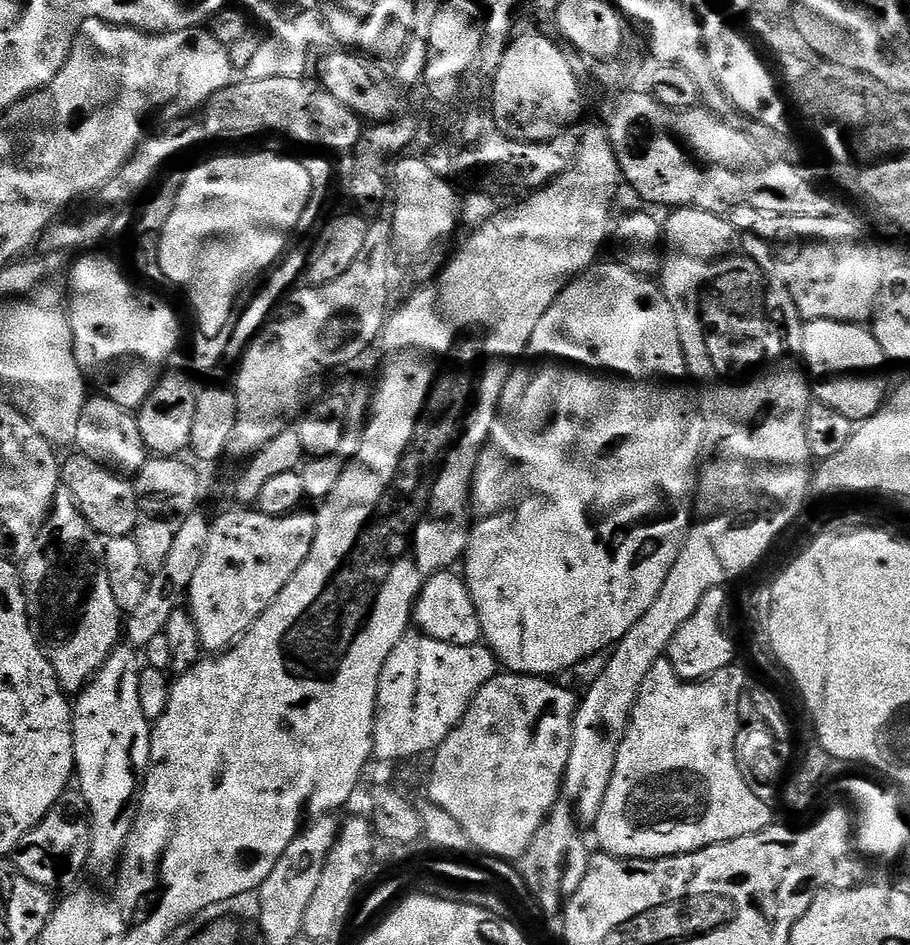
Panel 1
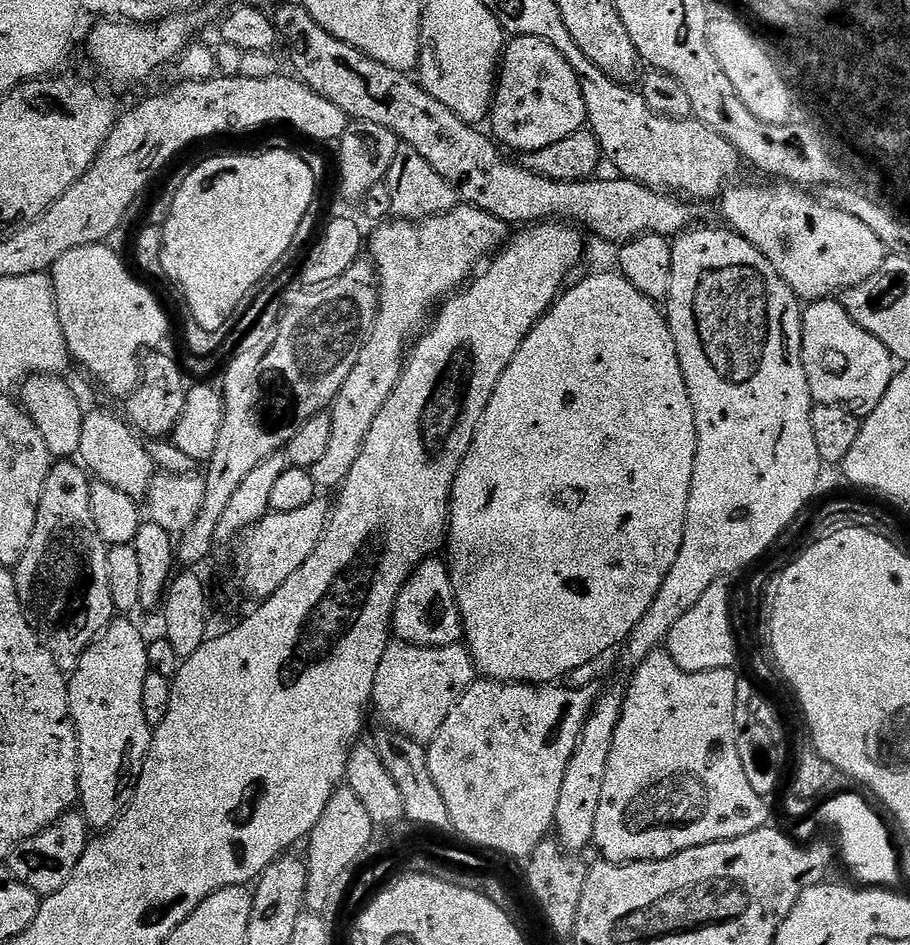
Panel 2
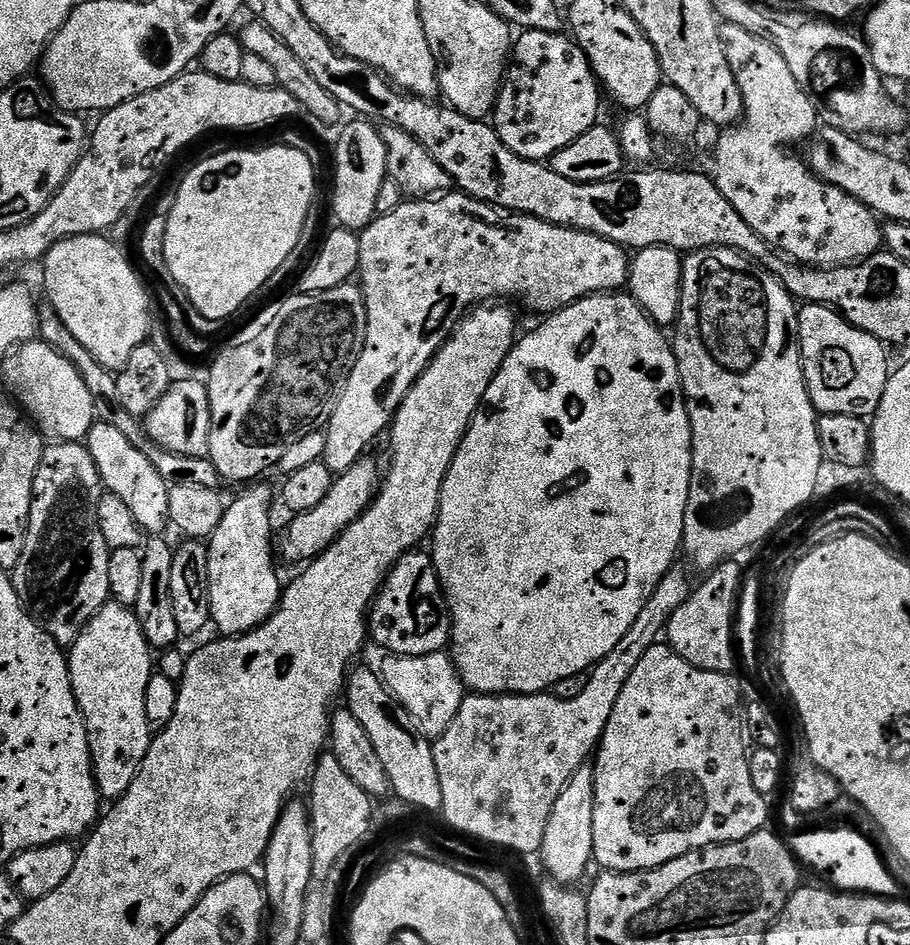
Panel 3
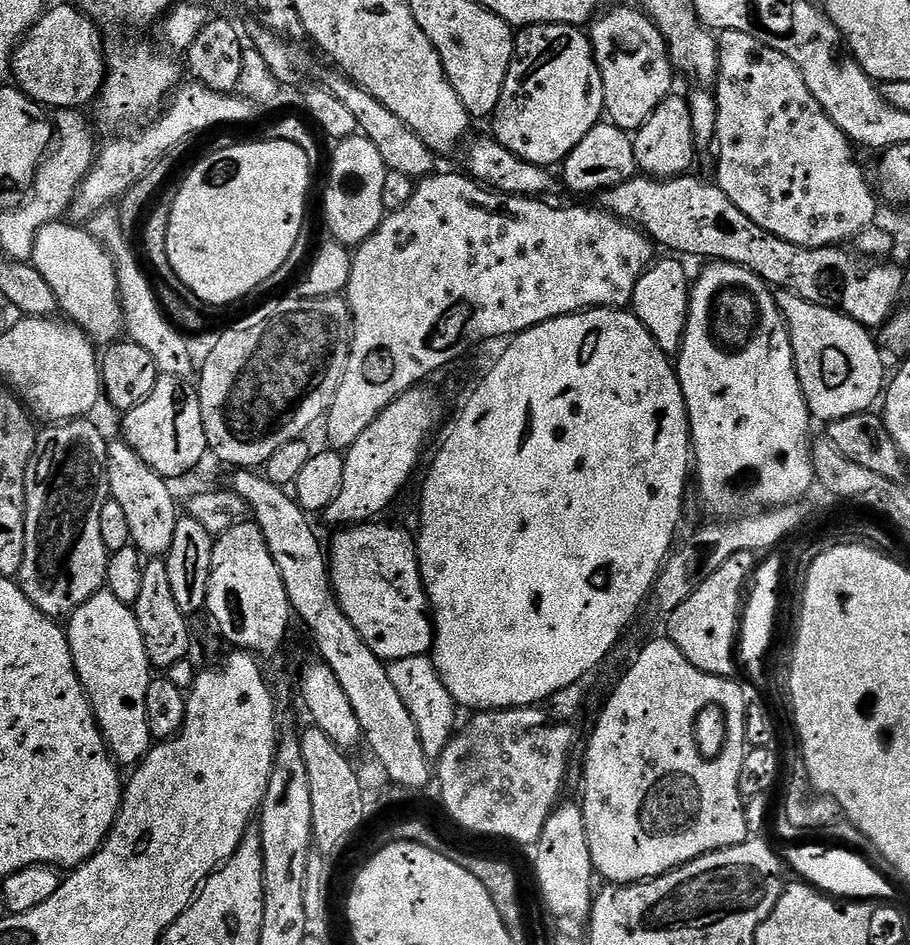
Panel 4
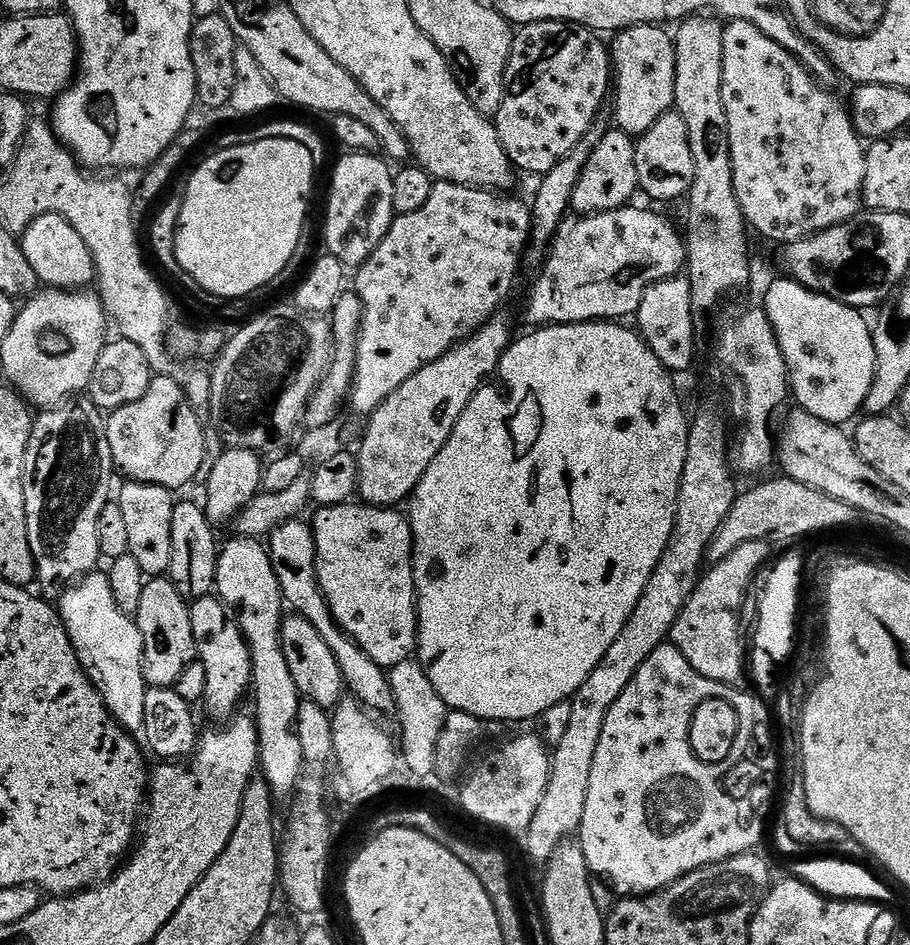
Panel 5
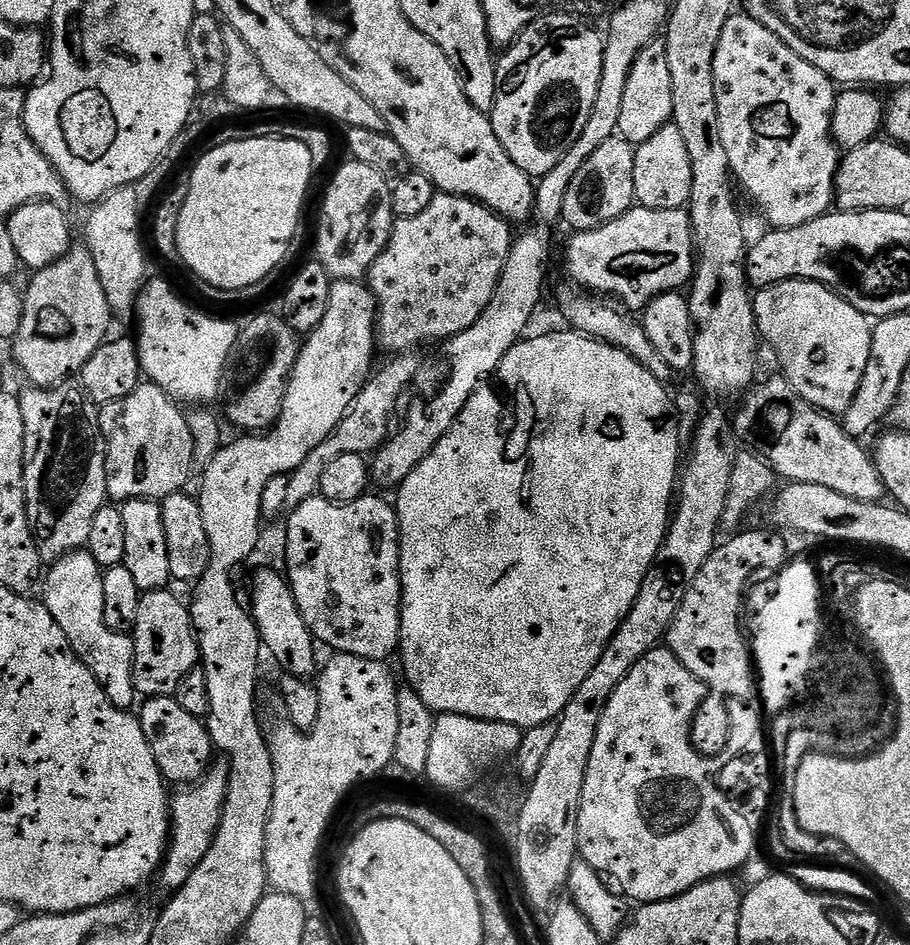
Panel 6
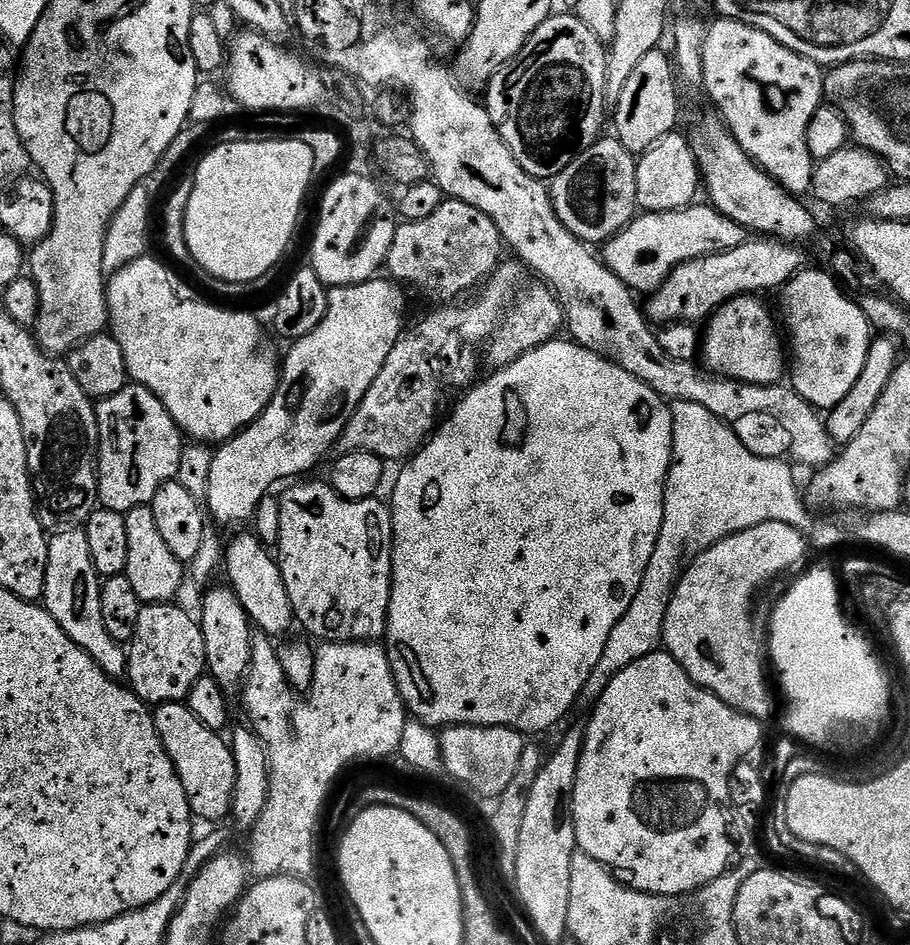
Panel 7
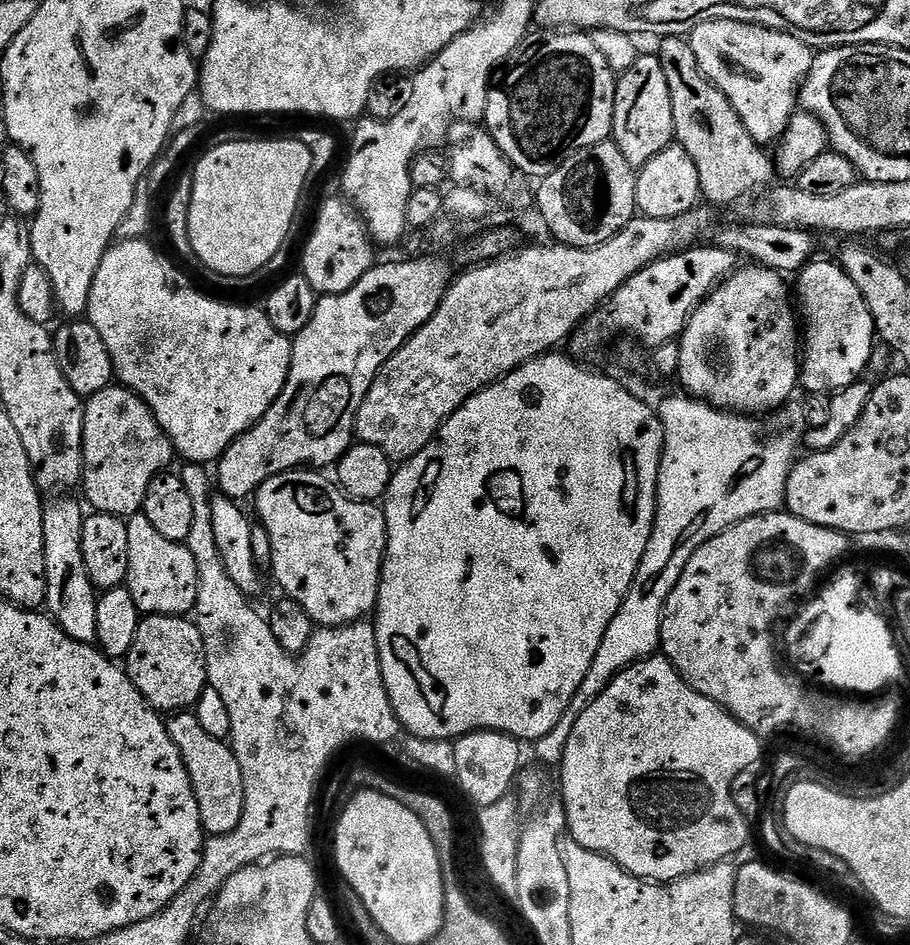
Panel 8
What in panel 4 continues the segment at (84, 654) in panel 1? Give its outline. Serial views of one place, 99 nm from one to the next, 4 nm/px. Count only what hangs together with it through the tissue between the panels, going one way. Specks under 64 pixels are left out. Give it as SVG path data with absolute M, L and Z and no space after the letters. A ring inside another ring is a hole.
M81 418L57 423L39 433L36 449L28 463L24 479L24 529L26 554L18 583L30 602L44 616L67 618L82 602L86 602L106 584L109 553L102 542L102 506L108 499L108 446L109 441L91 424Z

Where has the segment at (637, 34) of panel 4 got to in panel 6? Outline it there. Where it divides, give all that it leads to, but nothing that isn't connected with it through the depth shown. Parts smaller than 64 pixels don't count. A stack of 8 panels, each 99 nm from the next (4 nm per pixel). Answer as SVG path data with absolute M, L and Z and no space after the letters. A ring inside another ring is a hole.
M657 38L638 54L634 70L630 70L630 82L626 82L626 94L622 97L622 115L618 118L618 135L633 146L646 142L646 138L658 134L662 126L672 119L674 90L670 86L670 62L666 62L666 46Z

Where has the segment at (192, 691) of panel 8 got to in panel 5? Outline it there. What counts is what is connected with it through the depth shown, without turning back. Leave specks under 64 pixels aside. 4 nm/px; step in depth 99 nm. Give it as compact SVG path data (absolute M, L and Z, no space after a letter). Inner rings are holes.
M167 575L149 579L134 617L142 634L142 674L148 688L171 688L182 678L182 670L198 657L189 601L175 588Z

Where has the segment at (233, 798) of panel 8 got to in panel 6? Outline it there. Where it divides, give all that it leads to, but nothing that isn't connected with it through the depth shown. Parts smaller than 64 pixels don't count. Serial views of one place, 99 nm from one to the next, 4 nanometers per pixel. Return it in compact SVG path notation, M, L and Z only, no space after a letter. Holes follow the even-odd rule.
M149 696L143 703L138 711L142 734L146 734L150 750L154 750L154 758L165 781L172 786L191 786L203 780L214 764L214 749L207 723L186 711L175 696Z

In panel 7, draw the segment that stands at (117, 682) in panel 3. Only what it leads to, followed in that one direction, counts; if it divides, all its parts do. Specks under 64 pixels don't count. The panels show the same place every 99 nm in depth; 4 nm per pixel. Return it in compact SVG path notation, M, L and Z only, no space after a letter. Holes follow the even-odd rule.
M68 526L57 531L48 541L48 561L46 562L46 586L42 597L42 606L62 626L74 643L98 666L107 676L120 678L128 670L128 654L125 645L110 638L106 622L102 622L102 602L100 586L102 577L96 573L94 562L90 558L90 542L84 528Z

